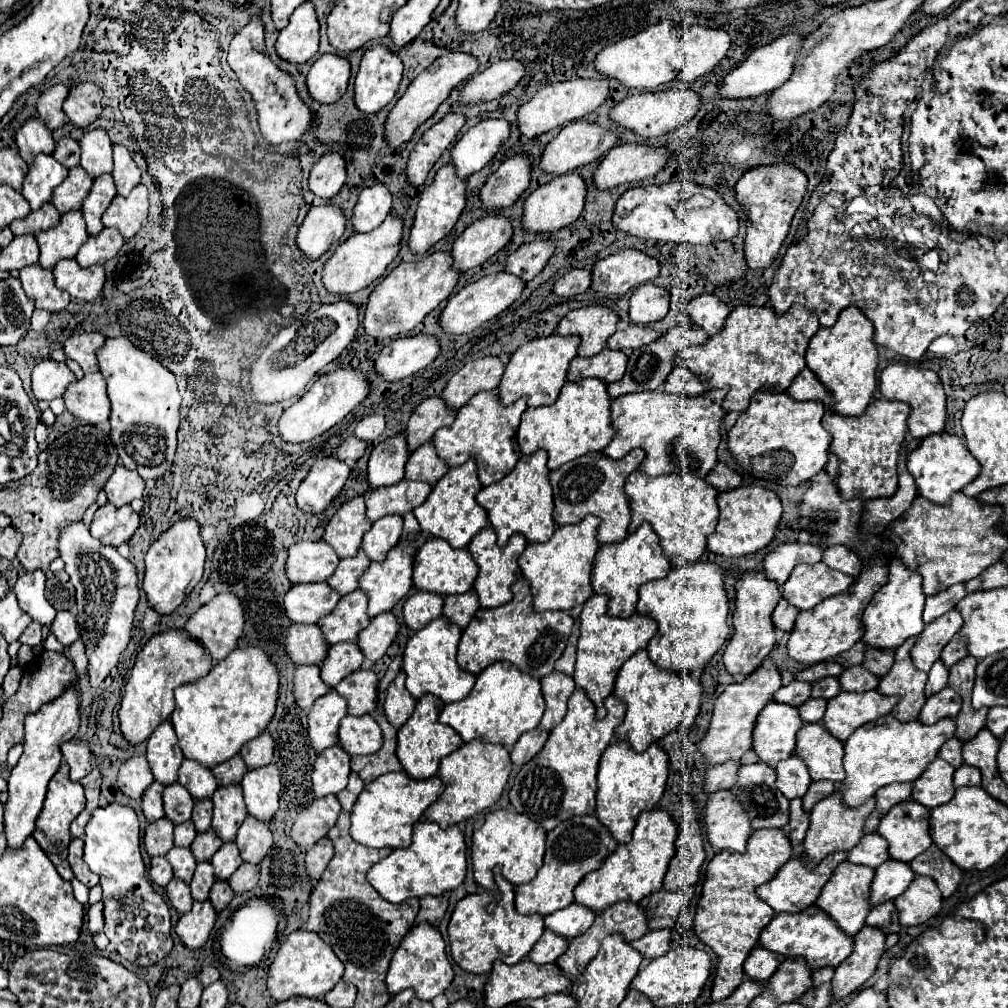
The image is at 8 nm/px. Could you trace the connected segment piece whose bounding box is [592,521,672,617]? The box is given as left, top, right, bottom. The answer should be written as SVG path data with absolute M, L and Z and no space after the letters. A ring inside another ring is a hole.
M644 521L624 541L602 545L598 549L594 559L594 571L592 571L592 587L594 587L594 593L604 593L610 597L608 613L612 617L630 617L636 611L640 585L666 577L670 569L672 565L660 547L660 537L654 533L652 525Z

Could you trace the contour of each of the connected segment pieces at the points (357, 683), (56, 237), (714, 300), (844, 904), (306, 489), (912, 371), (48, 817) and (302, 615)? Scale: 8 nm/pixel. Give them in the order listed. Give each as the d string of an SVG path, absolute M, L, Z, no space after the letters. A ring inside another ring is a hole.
M360 669L342 679L336 691L346 699L350 715L366 715L376 709L378 677L372 669Z
M66 213L56 229L38 233L40 245L40 267L54 269L60 259L74 259L78 249L88 241L88 231L82 213Z
M704 293L692 299L688 305L688 311L690 311L692 321L698 327L702 327L710 337L716 335L724 327L724 321L730 313L728 305L714 293Z
M842 861L842 863L834 869L830 881L824 885L824 889L822 889L822 893L820 893L818 901L816 901L816 905L818 905L822 911L826 911L832 919L836 919L838 925L840 925L848 935L856 935L856 931L858 931L860 927L864 927L866 917L868 917L868 913L870 913L870 909L872 909L872 905L870 905L870 901L868 901L868 899L870 899L872 881L874 881L874 871L872 871L870 867L854 865L854 863L850 863L850 861Z
M334 457L314 461L308 477L296 491L296 503L304 513L320 515L340 495L346 485L350 469L346 463Z
M902 363L888 365L880 373L880 393L884 399L904 401L912 407L912 413L908 419L908 431L912 437L928 437L928 435L944 431L946 395L944 395L940 377L932 369L918 369L918 367L902 365Z
M62 765L58 769L58 773L52 777L50 785L48 785L48 793L46 793L46 801L44 801L44 809L36 821L36 829L32 833L32 837L40 843L40 847L46 851L46 855L50 857L50 861L54 863L54 867L58 869L58 873L62 875L62 879L70 881L74 875L72 875L72 869L68 865L68 843L72 839L70 835L70 823L76 819L76 815L84 809L86 805L86 799L84 799L84 789L80 783L74 783L70 781L70 775L68 775L68 765Z
M324 583L292 585L284 597L284 609L294 623L318 623L324 615L332 613L342 595Z

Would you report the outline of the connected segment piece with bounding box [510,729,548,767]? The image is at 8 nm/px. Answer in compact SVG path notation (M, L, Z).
M534 729L534 731L528 731L524 733L516 743L514 743L514 749L512 749L512 763L522 767L526 765L532 757L536 757L540 753L540 749L544 747L548 739L548 731L544 729Z

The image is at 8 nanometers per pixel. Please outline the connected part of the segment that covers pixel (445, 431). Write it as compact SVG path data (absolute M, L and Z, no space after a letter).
M496 391L476 393L456 413L456 421L452 425L436 431L434 443L436 443L438 455L450 467L462 465L464 461L474 457L476 463L478 463L478 475L480 475L482 485L490 485L490 483L500 481L506 473L512 471L512 467L516 467L516 463L522 455L514 437L516 437L516 431L518 431L518 425L520 425L520 415L528 407L526 401L528 401L528 397L520 397L516 403L504 405Z

